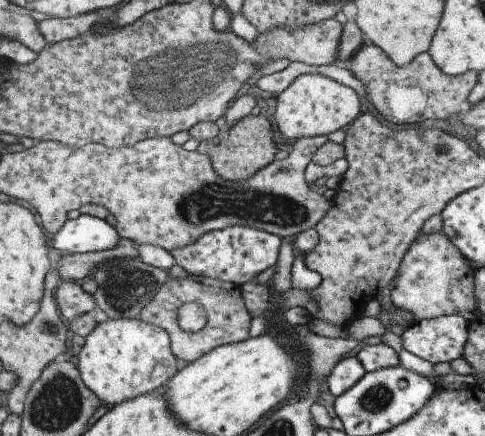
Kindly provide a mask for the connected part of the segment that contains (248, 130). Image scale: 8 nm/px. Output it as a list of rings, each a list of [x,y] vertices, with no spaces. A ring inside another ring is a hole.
[[[249,114],[225,131],[218,131],[214,138],[203,140],[203,143],[197,147],[197,151],[205,153],[210,159],[213,171],[219,177],[230,182],[240,182],[249,179],[257,170],[274,160],[277,151],[271,140],[273,139],[271,131],[271,125],[265,117]]]

